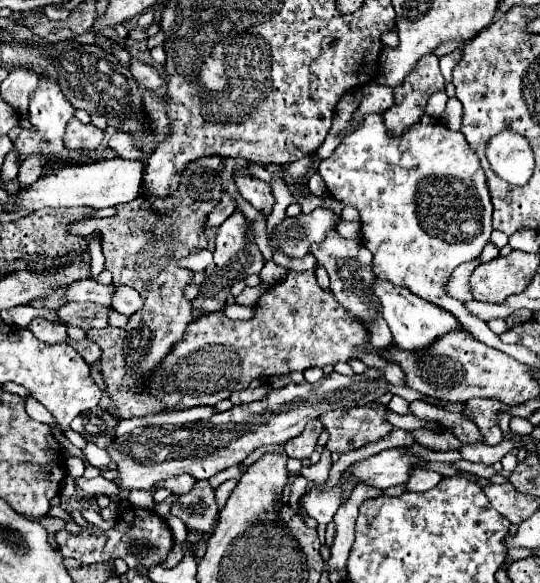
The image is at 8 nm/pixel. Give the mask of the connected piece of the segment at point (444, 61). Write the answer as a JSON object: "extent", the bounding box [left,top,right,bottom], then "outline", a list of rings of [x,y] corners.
{"extent":[441,51,461,83],"outline":[[[453,51],[453,53],[449,53],[449,55],[445,55],[445,57],[441,57],[441,73],[443,73],[443,77],[445,77],[445,81],[449,83],[451,79],[453,79],[453,69],[455,69],[455,65],[461,61],[461,51]]]}

